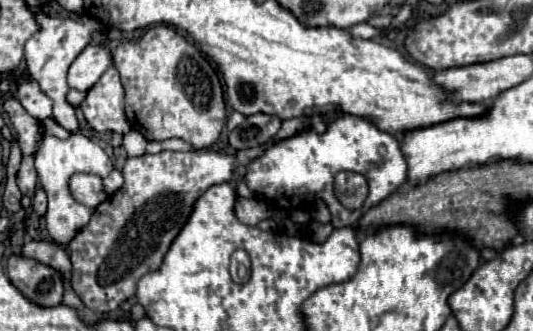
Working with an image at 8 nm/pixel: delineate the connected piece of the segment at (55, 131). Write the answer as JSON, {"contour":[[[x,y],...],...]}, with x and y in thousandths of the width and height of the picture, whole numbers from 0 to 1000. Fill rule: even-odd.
{"contour":[[[83,360],[79,366],[79,384],[83,384],[83,408],[101,408],[101,414],[113,414],[113,420],[124,420],[131,402],[120,390],[120,384],[113,384],[101,360]]]}

